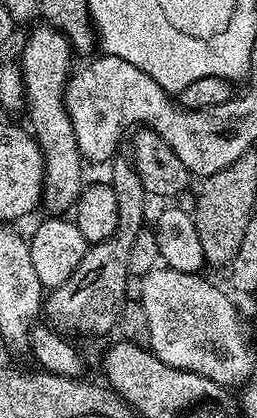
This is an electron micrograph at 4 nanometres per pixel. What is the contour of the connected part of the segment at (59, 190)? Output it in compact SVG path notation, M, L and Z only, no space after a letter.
M42 23L26 37L22 45L22 92L24 113L30 116L28 128L38 142L44 159L46 184L42 205L50 215L66 215L78 204L78 197L84 188L82 165L84 158L76 143L76 131L72 131L72 119L66 110L66 82L72 76L70 41L59 29Z

